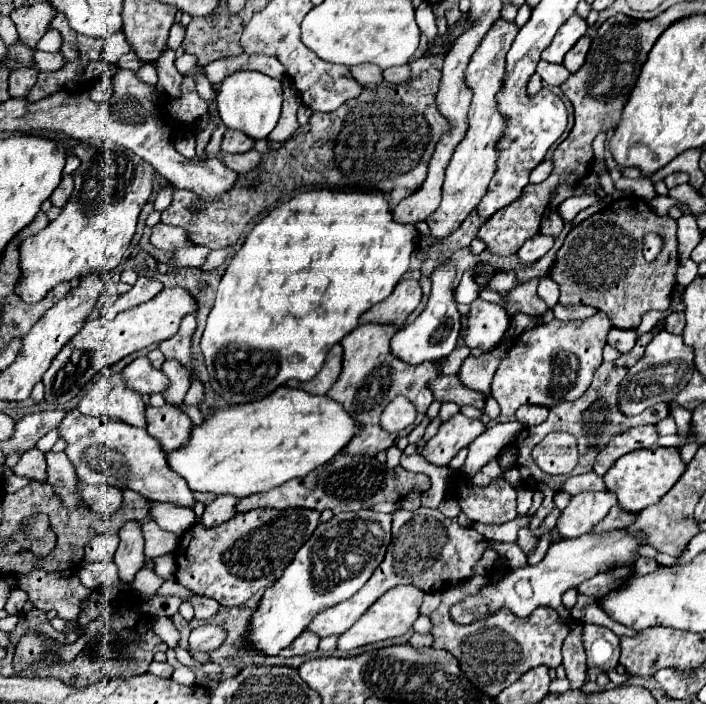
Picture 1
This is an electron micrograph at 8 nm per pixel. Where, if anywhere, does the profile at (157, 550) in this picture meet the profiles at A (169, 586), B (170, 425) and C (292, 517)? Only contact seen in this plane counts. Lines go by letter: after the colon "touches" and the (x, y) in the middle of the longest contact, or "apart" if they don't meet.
A: apart
B: apart
C: touches (177, 544)

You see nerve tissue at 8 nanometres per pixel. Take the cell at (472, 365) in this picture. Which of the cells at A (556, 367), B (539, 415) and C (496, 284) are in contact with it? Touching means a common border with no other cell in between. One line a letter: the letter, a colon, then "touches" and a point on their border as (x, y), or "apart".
A: touches (496, 367)
B: apart
C: apart

